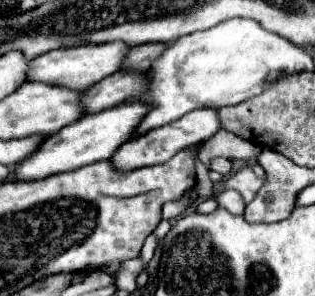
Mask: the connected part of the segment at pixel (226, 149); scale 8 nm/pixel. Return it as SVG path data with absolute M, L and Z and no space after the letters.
M219 129L213 137L199 143L199 159L209 165L213 157L227 157L227 159L239 159L239 161L251 161L257 159L261 151L247 139L229 133L225 129Z

